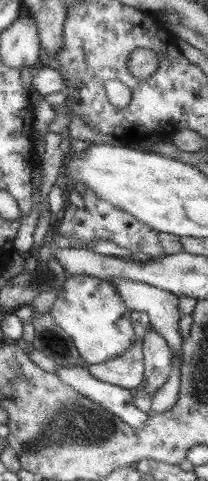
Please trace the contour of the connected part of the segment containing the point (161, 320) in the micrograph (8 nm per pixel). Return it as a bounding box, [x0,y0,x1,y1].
[105,278,184,364]

